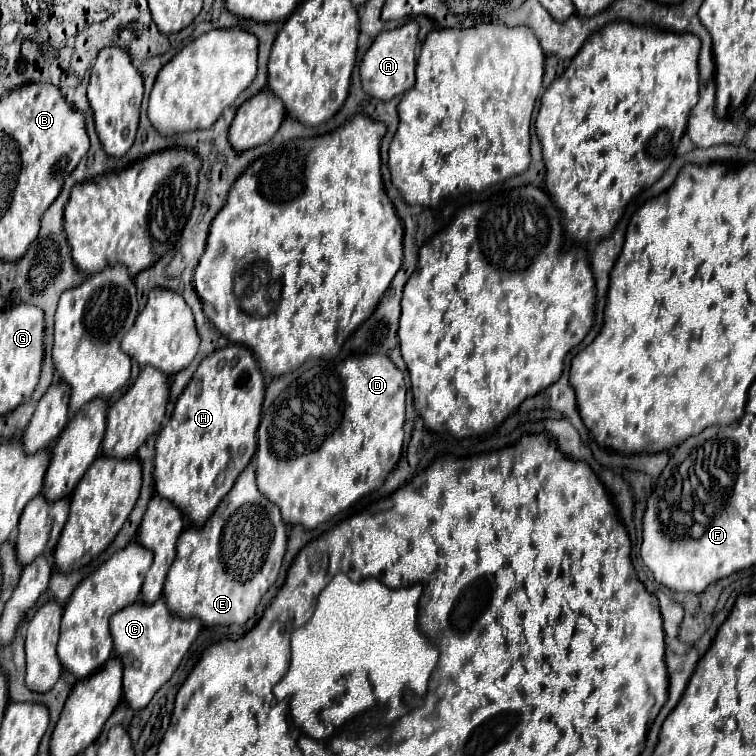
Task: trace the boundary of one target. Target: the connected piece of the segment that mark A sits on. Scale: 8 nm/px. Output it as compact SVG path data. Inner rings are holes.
M410 21L402 27L396 27L392 31L382 31L380 37L374 39L372 47L366 51L362 65L360 65L360 77L362 77L362 89L380 99L380 101L390 101L396 95L406 93L414 85L414 69L416 69L416 59L418 59L418 23Z

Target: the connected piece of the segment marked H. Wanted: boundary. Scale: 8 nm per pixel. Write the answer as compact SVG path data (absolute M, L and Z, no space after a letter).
M226 345L204 357L196 369L192 381L186 385L184 393L178 397L174 413L168 425L160 431L156 439L156 459L154 459L154 487L156 493L176 507L180 507L188 519L196 525L204 525L206 519L216 511L216 505L228 495L238 475L250 463L256 451L256 431L262 417L264 401L264 377L258 367L256 357L244 345Z

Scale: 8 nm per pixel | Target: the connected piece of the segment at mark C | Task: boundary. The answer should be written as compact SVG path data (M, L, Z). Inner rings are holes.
M162 597L152 605L142 601L132 603L112 617L110 631L114 637L114 651L124 661L124 699L132 709L144 709L154 693L172 677L198 637L200 627L202 623L196 619L182 619L170 613Z

